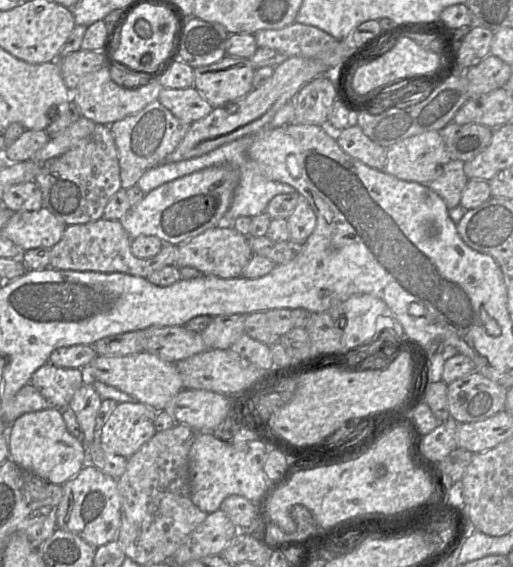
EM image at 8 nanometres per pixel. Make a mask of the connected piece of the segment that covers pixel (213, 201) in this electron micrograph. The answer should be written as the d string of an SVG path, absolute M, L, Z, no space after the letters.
M228 165L210 166L164 183L145 194L119 221L131 239L156 236L171 245L180 245L206 230L223 224L239 176Z

